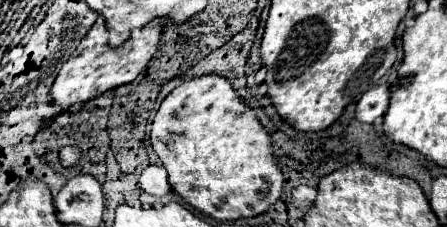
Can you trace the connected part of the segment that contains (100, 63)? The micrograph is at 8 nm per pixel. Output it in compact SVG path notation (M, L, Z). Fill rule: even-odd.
M98 16L98 20L94 22L94 28L90 28L86 38L80 40L78 48L66 60L60 74L56 76L50 90L50 100L62 106L62 110L68 110L70 106L96 98L106 90L132 82L146 68L148 60L154 56L160 34L162 34L162 26L164 26L162 18L154 18L150 26L144 26L142 30L132 30L130 38L122 46L112 48L108 46L108 40L106 40L106 22L102 22L102 16Z

